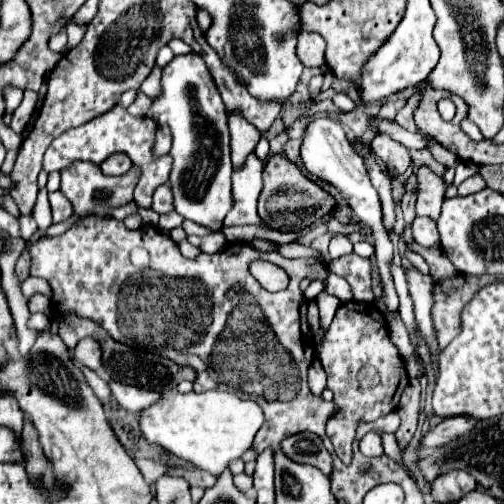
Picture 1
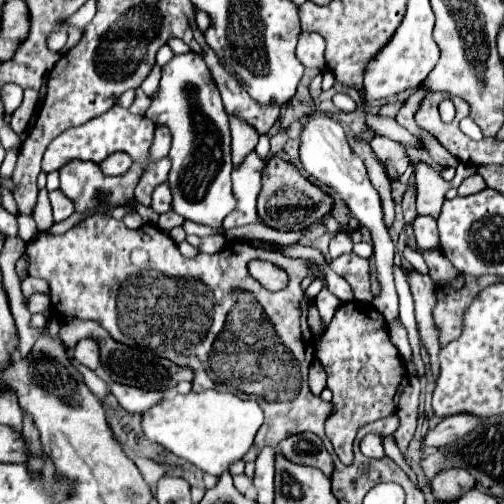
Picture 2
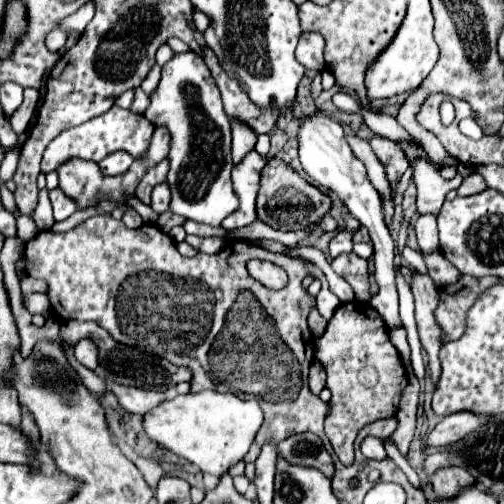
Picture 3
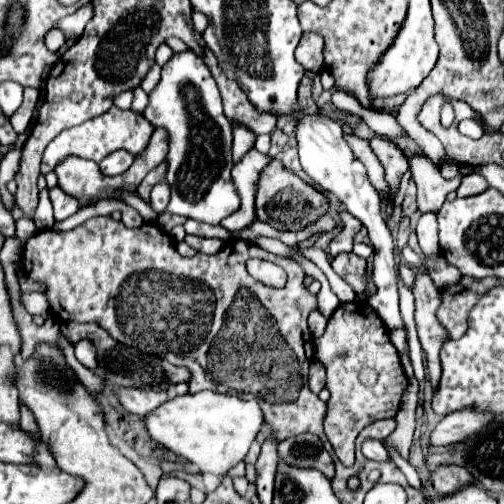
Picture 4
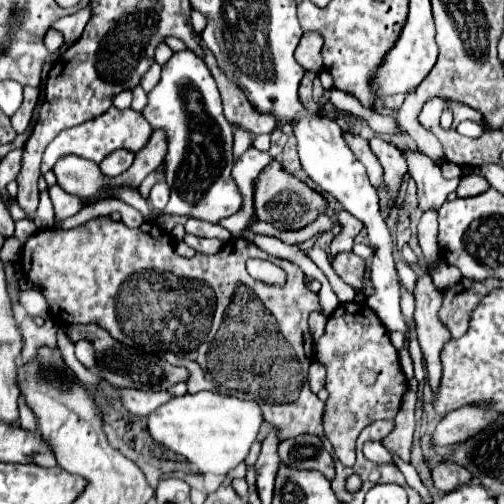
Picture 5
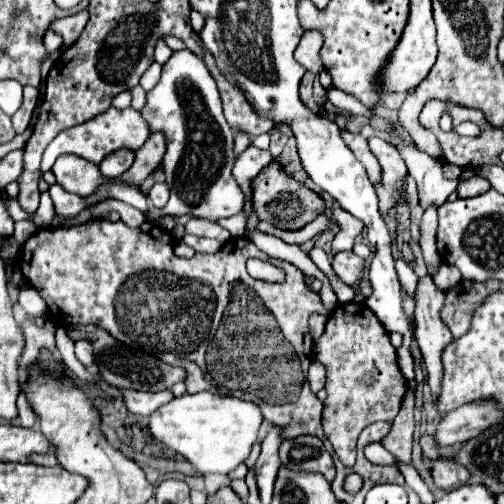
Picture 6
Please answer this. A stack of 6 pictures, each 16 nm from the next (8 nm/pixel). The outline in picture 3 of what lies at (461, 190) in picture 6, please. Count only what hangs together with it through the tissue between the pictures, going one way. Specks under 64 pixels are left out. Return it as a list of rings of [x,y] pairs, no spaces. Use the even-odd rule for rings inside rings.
[[[473,173],[464,178],[461,185],[457,189],[457,195],[460,197],[472,196],[478,192],[484,192],[488,186],[484,182],[484,178],[479,173]]]

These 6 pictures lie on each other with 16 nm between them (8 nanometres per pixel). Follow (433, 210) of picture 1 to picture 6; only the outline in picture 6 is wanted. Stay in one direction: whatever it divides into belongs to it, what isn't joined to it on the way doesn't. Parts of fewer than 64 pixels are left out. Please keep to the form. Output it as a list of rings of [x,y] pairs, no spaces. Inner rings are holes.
[[[402,140],[400,144],[396,144],[396,150],[404,158],[410,176],[414,176],[418,184],[420,206],[422,208],[428,208],[430,204],[442,206],[448,200],[448,196],[456,190],[458,180],[446,180],[442,176],[442,162],[424,154],[410,142]]]

